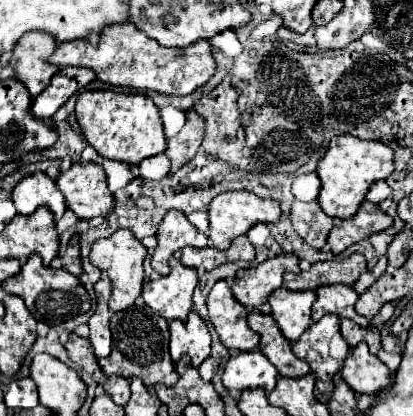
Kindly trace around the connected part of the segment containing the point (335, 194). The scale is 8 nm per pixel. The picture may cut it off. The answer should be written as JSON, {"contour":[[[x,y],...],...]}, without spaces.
{"contour":[[[336,135],[336,139],[330,141],[326,155],[320,159],[316,173],[322,181],[318,203],[324,213],[338,219],[352,219],[352,215],[356,215],[356,211],[360,209],[360,203],[366,199],[372,183],[394,173],[394,151],[380,141],[364,141],[352,135]]]}

